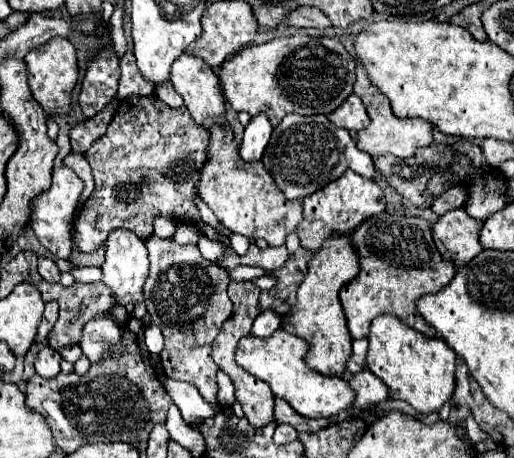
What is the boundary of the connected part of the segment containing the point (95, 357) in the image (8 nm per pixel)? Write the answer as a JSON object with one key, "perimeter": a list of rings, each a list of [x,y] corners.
{"perimeter":[[[97,317],[83,327],[83,339],[79,347],[83,349],[83,355],[91,363],[99,363],[105,357],[113,355],[119,343],[121,343],[121,327],[115,325],[113,321],[105,321],[103,317]]]}

